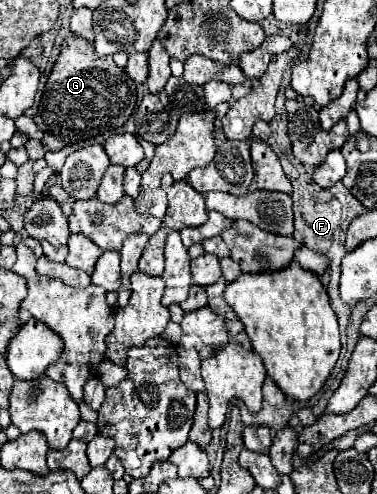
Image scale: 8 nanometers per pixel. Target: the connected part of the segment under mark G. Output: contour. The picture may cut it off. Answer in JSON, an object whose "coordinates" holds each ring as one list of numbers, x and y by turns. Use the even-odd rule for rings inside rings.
{"coordinates":[[69,36,65,38,61,56,45,84,45,92,33,120,45,134,43,146,47,150,61,150,69,144,85,142,121,128,133,114,135,102,137,84,129,80,127,72,119,68,111,56,99,58,85,38]]}

